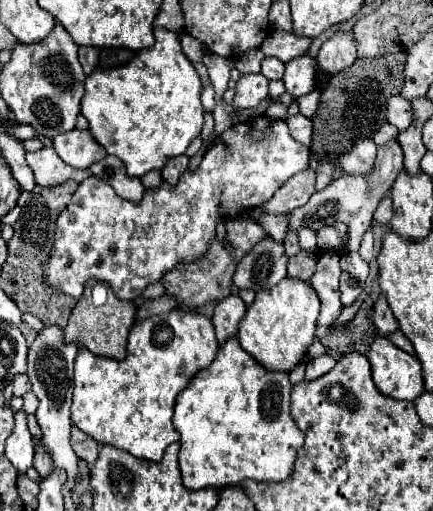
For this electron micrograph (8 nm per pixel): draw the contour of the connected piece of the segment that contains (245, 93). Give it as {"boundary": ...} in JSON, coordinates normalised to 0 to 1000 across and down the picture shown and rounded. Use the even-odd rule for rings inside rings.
{"boundary":[[[561,145],[543,168],[538,211],[589,211],[621,184],[621,157],[607,145]]]}

